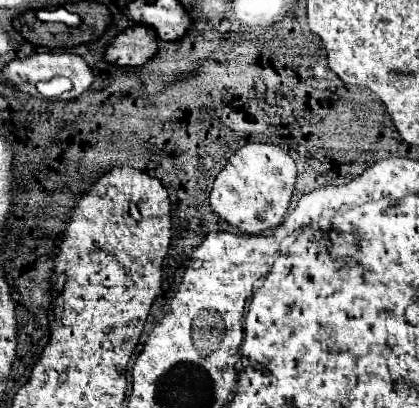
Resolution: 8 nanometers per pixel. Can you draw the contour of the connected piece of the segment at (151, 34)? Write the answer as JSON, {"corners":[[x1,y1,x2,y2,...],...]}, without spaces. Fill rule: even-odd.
{"corners":[[135,24,121,32,105,50,105,60,115,66,143,66,157,54,157,34,151,26]]}

